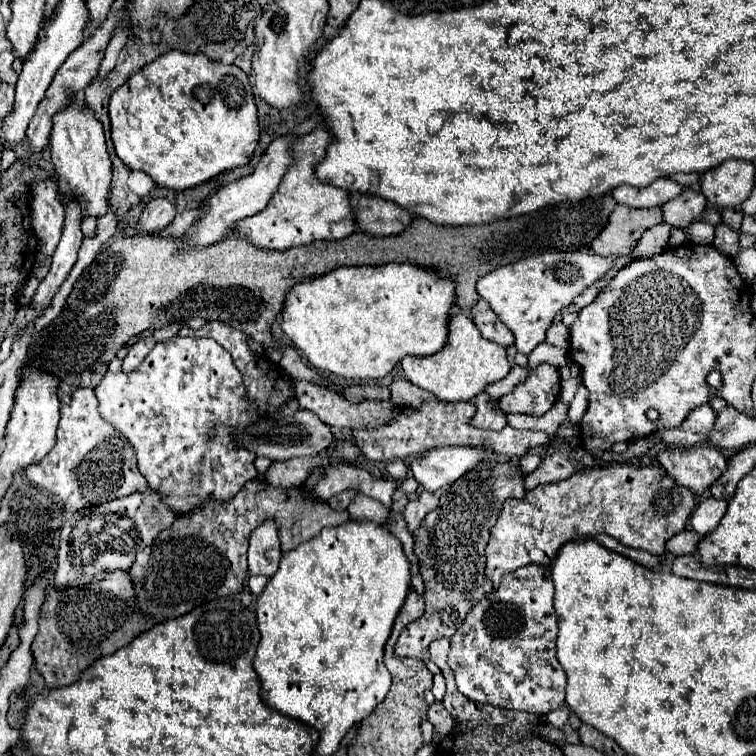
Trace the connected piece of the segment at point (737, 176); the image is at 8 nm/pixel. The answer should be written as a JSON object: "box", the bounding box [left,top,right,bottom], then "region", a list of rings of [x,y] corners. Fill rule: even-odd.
{"box":[701,160,755,208],"region":[[[725,160],[701,176],[701,192],[715,208],[741,206],[755,188],[755,166],[745,160]]]}

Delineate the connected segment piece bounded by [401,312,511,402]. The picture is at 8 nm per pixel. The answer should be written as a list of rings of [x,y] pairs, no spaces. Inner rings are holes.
[[[457,312],[451,316],[449,324],[451,324],[449,326],[449,340],[439,354],[431,354],[425,358],[407,356],[401,360],[401,368],[403,368],[409,382],[431,392],[435,398],[439,398],[443,402],[471,400],[477,394],[485,392],[485,388],[489,384],[503,380],[509,374],[511,364],[507,360],[505,348],[491,342],[491,340],[485,340],[479,334],[477,324],[471,320],[469,314]]]

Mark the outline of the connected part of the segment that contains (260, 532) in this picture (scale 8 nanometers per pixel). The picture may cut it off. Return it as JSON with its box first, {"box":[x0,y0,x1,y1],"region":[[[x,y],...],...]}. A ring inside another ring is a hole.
{"box":[247,518,281,578],"region":[[[267,518],[251,532],[247,556],[251,574],[263,574],[271,578],[277,572],[281,546],[279,546],[279,526],[275,518]]]}

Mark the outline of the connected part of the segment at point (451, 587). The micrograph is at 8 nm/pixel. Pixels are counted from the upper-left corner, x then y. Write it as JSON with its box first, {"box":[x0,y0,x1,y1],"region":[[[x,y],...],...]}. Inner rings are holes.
{"box":[395,462,525,660],"region":[[[497,462],[493,466],[477,468],[463,474],[447,492],[441,494],[439,506],[425,516],[415,532],[413,552],[419,558],[421,576],[425,582],[425,614],[405,626],[401,632],[395,654],[407,658],[429,660],[429,644],[437,638],[451,638],[463,624],[467,612],[489,592],[493,584],[485,578],[485,546],[495,520],[501,516],[507,498],[523,498],[525,474],[519,466]]]}

